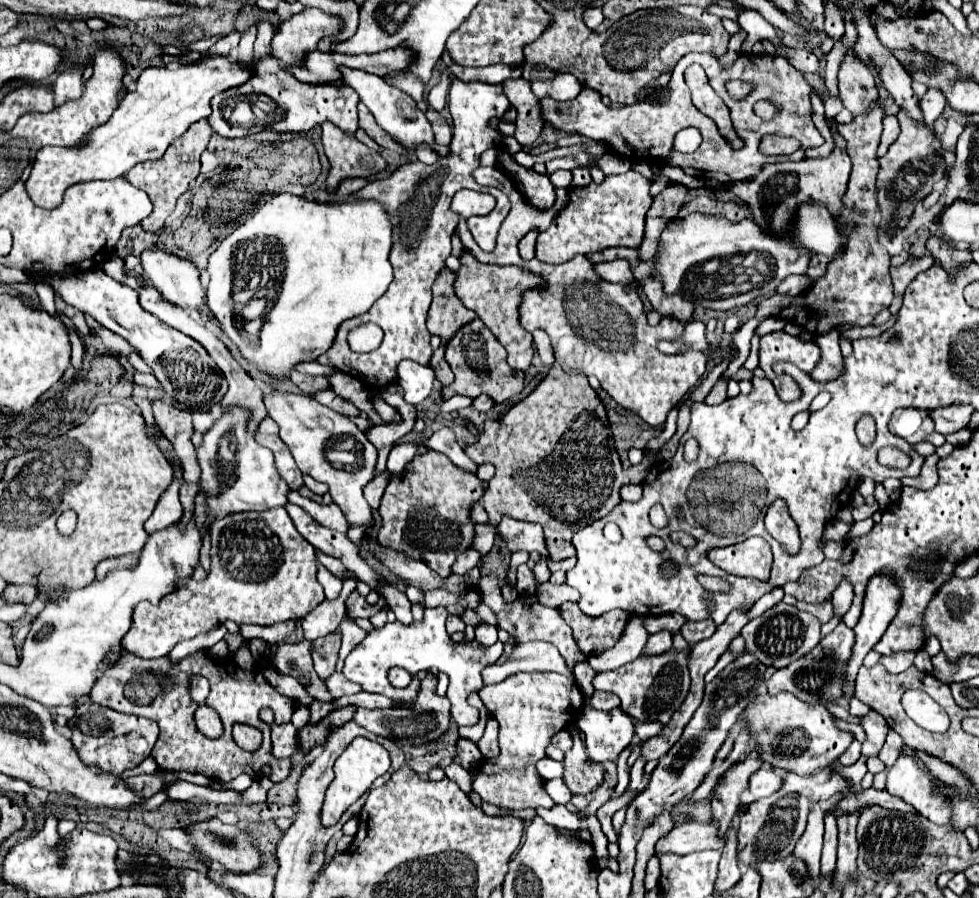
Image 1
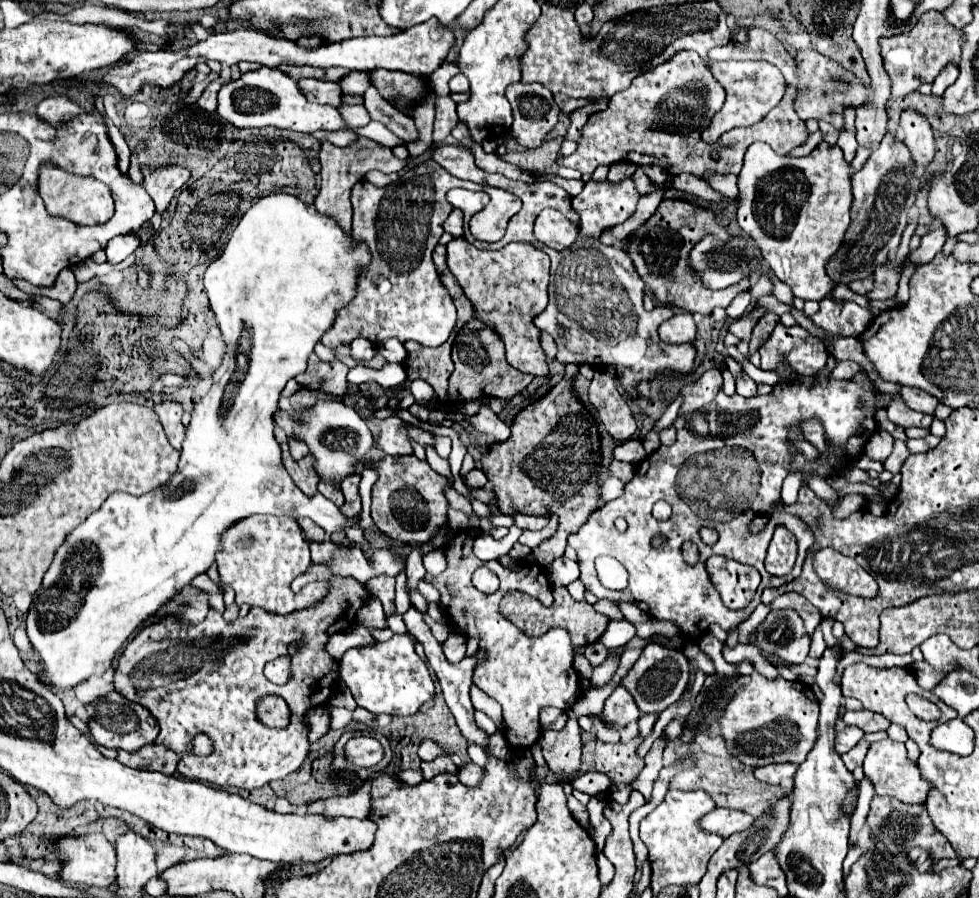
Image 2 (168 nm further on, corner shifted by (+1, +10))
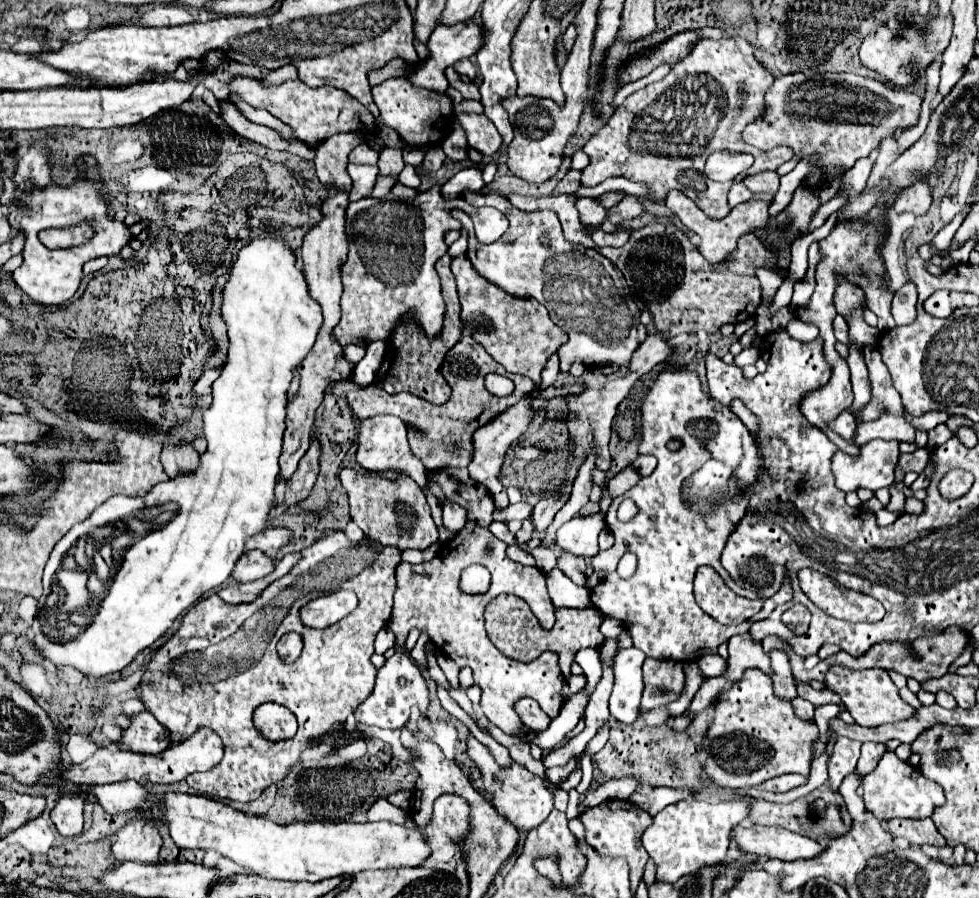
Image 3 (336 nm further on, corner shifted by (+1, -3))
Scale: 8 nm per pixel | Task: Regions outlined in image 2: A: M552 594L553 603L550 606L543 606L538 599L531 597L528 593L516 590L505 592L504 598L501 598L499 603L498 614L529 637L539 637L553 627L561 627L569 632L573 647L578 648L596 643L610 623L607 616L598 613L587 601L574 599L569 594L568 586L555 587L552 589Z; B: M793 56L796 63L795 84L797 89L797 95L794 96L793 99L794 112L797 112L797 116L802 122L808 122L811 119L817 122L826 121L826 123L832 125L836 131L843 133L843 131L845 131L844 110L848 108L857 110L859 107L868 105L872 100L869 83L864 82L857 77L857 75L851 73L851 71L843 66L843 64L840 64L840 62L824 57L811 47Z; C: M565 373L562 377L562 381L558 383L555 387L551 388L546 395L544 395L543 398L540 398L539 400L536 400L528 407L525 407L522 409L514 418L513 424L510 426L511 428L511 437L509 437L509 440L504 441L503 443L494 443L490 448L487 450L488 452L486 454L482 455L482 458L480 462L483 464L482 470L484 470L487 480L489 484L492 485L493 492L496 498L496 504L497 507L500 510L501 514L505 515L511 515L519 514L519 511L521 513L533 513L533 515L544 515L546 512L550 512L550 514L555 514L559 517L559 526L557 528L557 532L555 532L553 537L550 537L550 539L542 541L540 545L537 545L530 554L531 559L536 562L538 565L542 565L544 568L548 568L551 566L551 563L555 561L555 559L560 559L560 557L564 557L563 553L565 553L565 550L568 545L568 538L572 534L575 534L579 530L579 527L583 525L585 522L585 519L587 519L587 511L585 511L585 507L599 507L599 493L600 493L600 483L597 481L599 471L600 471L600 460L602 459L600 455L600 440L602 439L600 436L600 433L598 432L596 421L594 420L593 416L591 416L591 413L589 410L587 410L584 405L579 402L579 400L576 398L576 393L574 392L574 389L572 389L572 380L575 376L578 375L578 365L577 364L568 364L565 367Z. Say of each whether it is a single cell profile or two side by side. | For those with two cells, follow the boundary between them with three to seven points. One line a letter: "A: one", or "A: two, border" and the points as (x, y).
A: one
B: one
C: one

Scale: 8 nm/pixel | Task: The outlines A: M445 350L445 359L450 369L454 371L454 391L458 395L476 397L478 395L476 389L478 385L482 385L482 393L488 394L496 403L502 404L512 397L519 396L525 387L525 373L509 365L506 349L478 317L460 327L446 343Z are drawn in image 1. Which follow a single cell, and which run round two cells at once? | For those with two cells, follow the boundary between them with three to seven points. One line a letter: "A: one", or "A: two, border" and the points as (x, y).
A: one

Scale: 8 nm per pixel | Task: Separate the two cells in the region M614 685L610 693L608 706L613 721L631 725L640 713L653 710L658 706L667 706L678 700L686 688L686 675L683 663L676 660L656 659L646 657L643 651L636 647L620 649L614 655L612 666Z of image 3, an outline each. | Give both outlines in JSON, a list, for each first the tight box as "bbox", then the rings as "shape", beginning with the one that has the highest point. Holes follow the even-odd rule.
[{"bbox":[608,647,646,725],"shape":[[[636,647],[620,649],[614,655],[614,685],[608,706],[613,721],[631,725],[640,717],[640,700],[644,683],[642,664],[646,655]]]},{"bbox":[640,657,686,711],"shape":[[[646,657],[642,664],[644,688],[640,700],[640,711],[667,706],[678,700],[686,688],[683,663],[676,660]]]}]

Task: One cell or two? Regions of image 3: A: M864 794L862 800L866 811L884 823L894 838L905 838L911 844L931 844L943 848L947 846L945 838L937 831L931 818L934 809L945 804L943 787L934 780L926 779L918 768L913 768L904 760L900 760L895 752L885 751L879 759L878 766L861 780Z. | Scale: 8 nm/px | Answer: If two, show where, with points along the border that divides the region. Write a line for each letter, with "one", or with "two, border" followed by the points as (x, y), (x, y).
A: two, border (930, 817), (893, 817), (883, 822)

